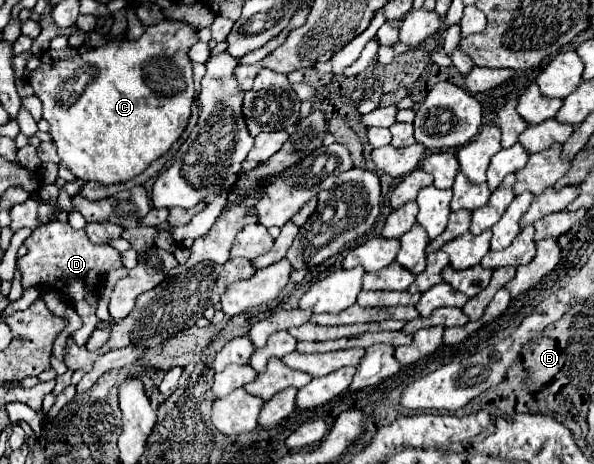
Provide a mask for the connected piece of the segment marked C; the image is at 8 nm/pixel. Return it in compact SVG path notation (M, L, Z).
M163 21L163 23L157 23L157 25L145 25L145 33L139 37L139 39L123 39L121 41L121 35L111 35L107 33L107 45L101 45L101 47L89 47L89 45L81 45L81 47L67 47L67 49L61 49L61 51L55 51L55 49L47 49L43 55L41 55L41 65L29 73L27 81L29 85L33 87L33 95L37 95L43 103L43 119L49 123L49 133L57 145L57 153L59 153L59 159L61 163L71 169L71 173L79 179L85 179L85 181L99 181L103 185L111 185L111 183L123 183L123 181L129 181L133 177L137 177L139 173L143 173L147 169L147 165L155 159L159 159L163 153L167 153L171 149L171 145L181 137L181 133L185 131L187 127L187 121L191 117L191 105L193 105L193 65L191 65L191 59L187 55L187 51L191 49L191 45L195 41L199 41L199 35L197 31L187 25L187 23L179 23L179 21Z

